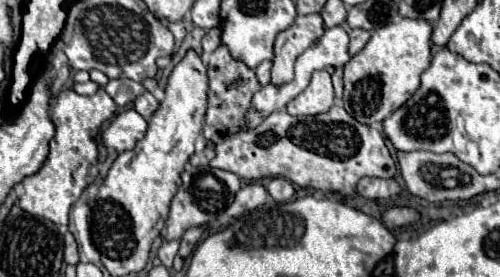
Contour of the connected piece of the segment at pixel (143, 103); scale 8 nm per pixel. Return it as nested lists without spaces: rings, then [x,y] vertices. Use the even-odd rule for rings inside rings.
[[[143,92],[143,94],[135,100],[135,104],[133,104],[133,108],[135,108],[145,120],[151,118],[151,114],[155,112],[157,106],[159,106],[159,102],[157,102],[157,98],[155,98],[151,92]]]

